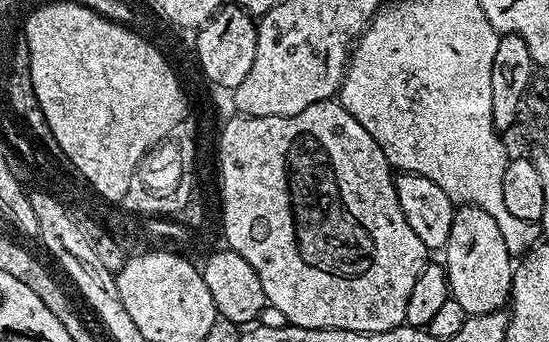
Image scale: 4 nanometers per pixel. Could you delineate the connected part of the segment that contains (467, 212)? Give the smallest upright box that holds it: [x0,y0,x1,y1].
[442,205,514,314]

